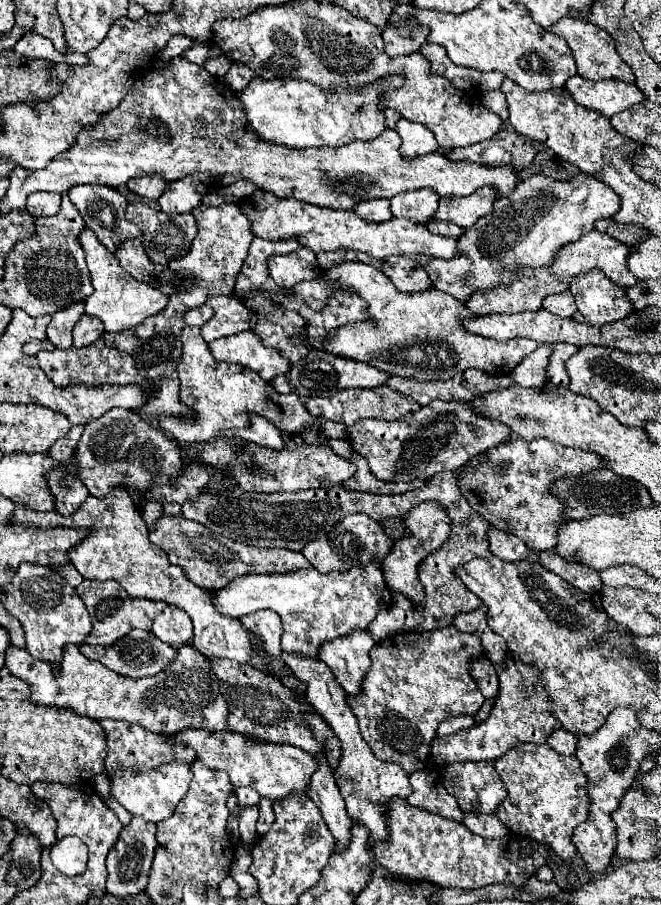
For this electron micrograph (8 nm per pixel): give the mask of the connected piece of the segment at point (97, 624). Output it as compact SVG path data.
M84 579L76 587L78 597L84 601L90 619L92 619L92 631L84 639L86 643L92 645L112 645L132 629L144 629L152 631L152 621L158 613L164 611L166 603L164 601L152 601L152 599L142 599L142 597L130 597L116 581L90 581Z

